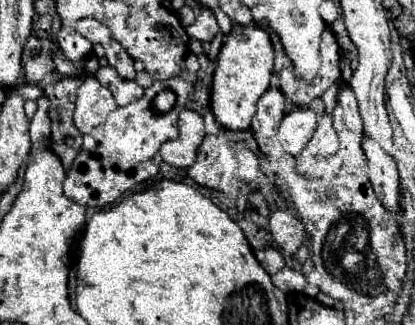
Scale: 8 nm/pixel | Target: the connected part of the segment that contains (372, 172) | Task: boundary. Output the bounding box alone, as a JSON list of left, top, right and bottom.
[363,134,399,220]

